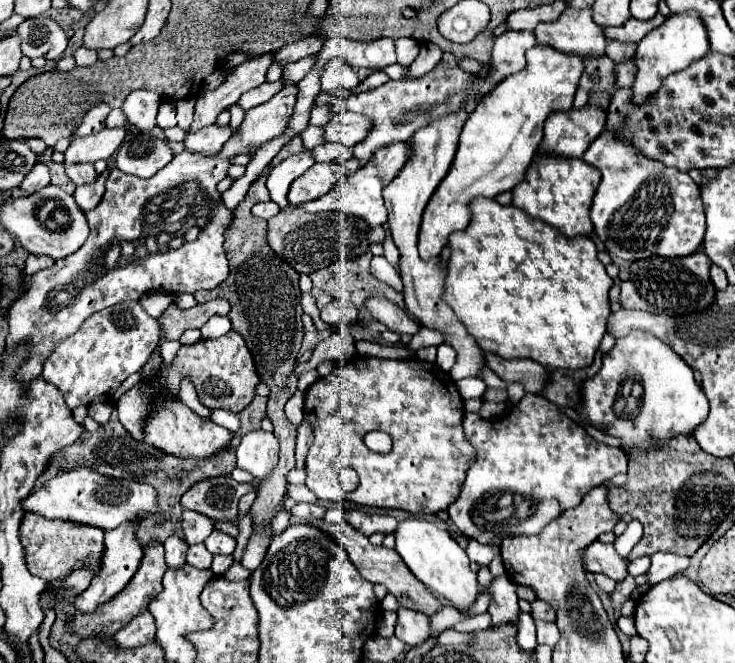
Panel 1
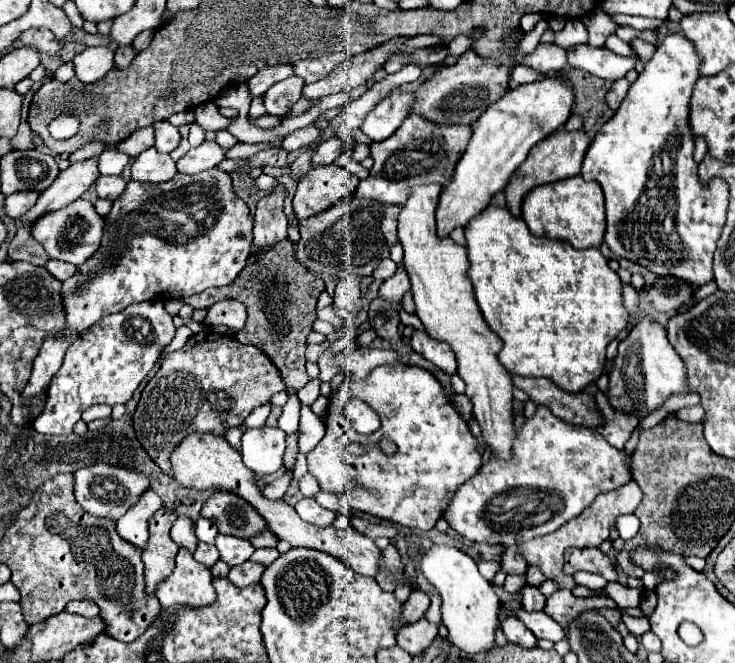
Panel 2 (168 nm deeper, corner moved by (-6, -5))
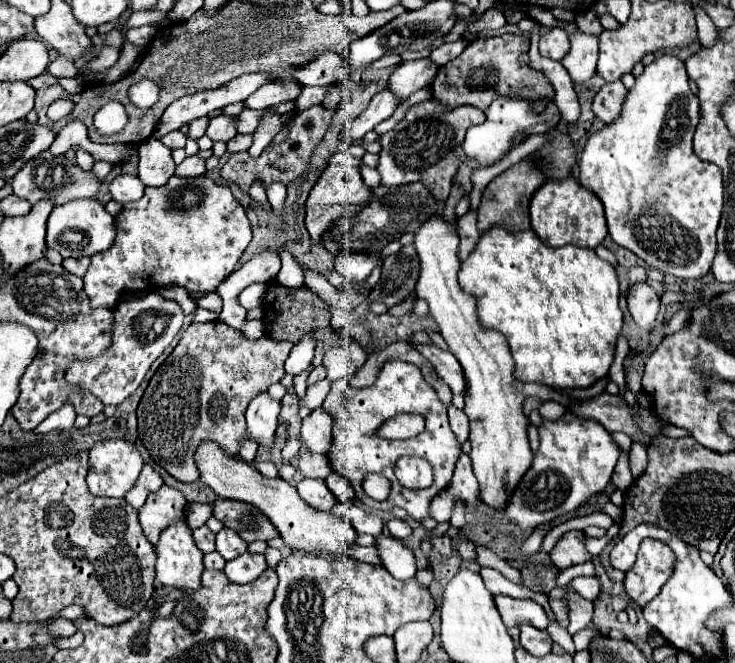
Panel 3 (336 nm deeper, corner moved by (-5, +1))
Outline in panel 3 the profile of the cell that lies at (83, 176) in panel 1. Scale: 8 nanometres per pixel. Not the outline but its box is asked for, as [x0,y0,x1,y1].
[110,174,144,204]

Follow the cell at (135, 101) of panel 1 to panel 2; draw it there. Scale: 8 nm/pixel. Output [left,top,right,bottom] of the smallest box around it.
[151,120,181,152]

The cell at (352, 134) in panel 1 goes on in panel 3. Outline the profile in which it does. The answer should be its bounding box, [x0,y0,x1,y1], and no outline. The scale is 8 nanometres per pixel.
[388,58,438,100]

